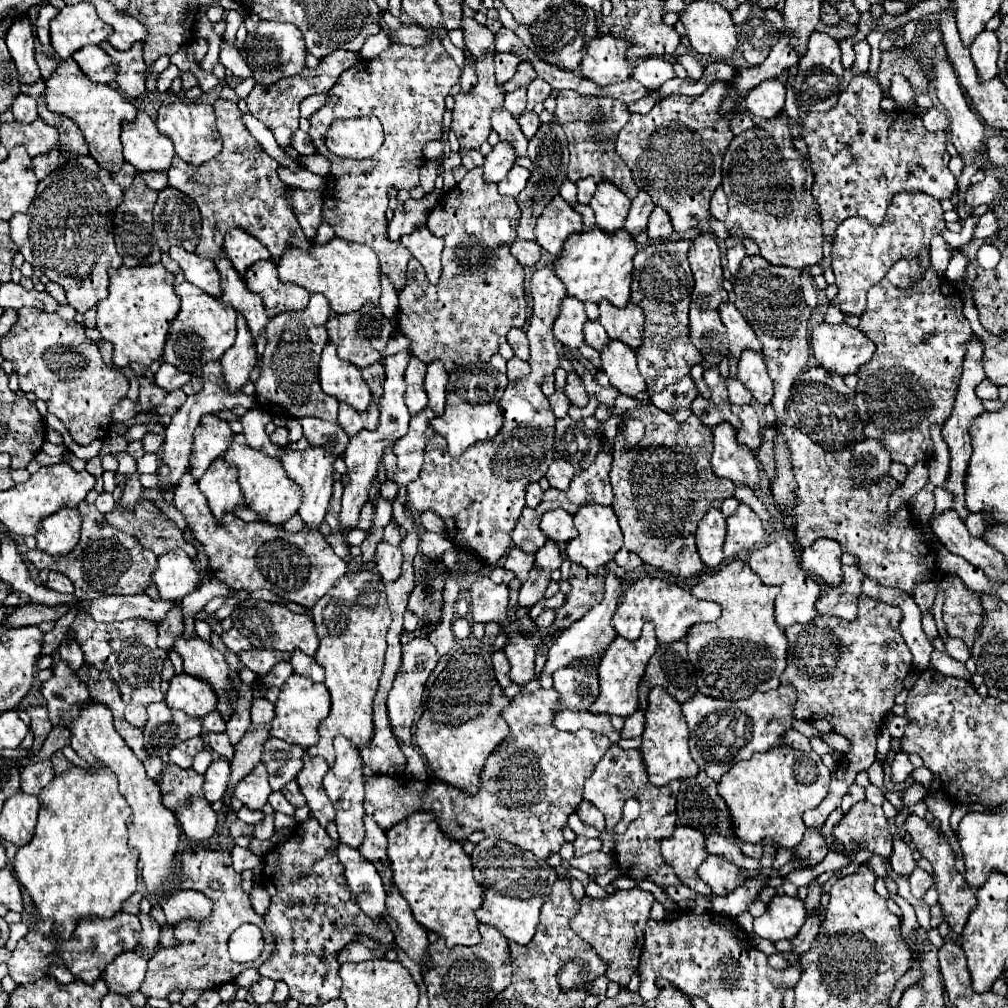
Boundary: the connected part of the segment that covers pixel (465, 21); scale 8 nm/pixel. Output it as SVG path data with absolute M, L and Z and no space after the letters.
M462 17L462 23L460 23L460 29L464 33L464 43L466 47L472 51L472 55L476 59L482 59L486 49L494 45L494 35L492 31L486 27L486 25L480 25L476 19L472 17Z

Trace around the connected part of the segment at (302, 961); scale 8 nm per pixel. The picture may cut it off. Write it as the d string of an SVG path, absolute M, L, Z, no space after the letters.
M312 817L294 827L290 837L278 843L272 851L264 855L264 873L262 883L270 895L270 909L266 913L266 925L276 937L276 951L274 955L264 961L258 971L264 977L274 981L284 981L290 987L290 997L296 999L300 1005L322 1005L340 997L342 979L338 975L338 961L336 953L358 939L358 935L368 935L378 943L392 943L394 935L392 929L384 923L374 923L356 903L356 899L346 891L346 879L342 879L342 863L336 855L338 841L330 839L326 829Z

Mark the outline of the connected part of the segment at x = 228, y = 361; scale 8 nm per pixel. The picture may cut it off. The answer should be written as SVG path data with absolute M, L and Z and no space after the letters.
M238 317L236 325L238 325L236 343L220 359L228 393L238 393L246 385L248 375L256 365L256 345L252 343L252 337L244 319Z

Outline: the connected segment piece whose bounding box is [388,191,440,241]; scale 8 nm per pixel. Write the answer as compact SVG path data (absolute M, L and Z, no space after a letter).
M436 191L424 195L420 201L408 199L404 207L394 211L392 221L388 221L388 239L400 241L402 235L414 231L414 227L418 227L418 225L424 225L428 211L438 203L438 199L440 199L440 195Z

